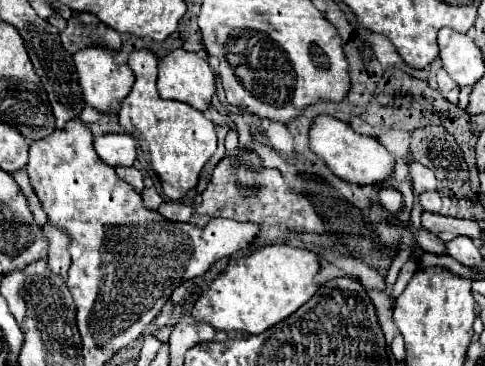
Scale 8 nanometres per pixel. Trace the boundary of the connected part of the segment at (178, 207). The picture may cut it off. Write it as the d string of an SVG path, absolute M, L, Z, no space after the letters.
M162 202L158 212L168 220L176 220L176 222L188 222L192 216L192 208L184 202Z

